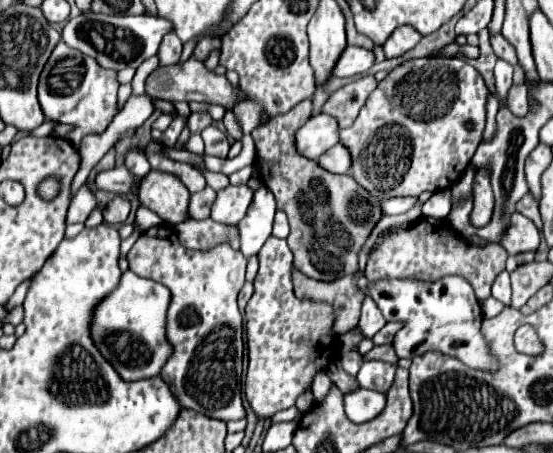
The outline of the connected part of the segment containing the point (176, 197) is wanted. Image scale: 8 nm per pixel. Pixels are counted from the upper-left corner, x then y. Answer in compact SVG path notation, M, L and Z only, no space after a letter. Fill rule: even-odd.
M151 170L141 186L139 186L139 200L143 206L153 210L163 218L163 222L177 226L189 220L189 190L177 182L177 176L169 176L165 172Z

